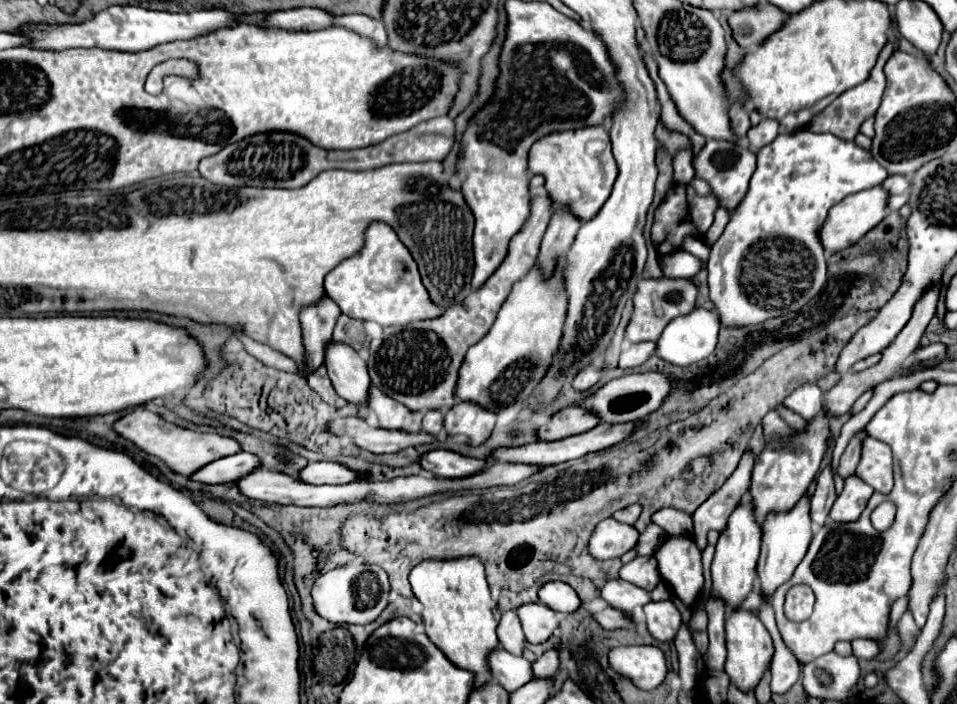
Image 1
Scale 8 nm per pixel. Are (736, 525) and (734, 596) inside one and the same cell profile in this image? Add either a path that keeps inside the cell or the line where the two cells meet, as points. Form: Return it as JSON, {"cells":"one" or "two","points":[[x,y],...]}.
{"cells":"one","points":[[738,561]]}

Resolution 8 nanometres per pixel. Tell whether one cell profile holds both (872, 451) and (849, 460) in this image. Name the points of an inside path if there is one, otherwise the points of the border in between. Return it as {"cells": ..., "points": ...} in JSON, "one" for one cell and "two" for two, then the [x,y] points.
{"cells":"two","points":[[856,473],[856,469],[859,465],[860,457],[862,454],[863,444],[868,437]]}

